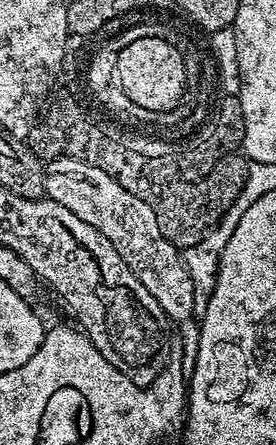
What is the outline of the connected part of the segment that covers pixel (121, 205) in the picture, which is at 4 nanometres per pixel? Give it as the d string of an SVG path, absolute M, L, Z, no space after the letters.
M54 158L45 168L45 193L63 208L71 208L79 220L87 220L91 228L105 230L117 246L121 246L121 254L125 254L125 263L135 272L135 276L159 300L163 308L167 308L174 316L184 319L186 309L193 301L190 284L182 270L180 251L162 240L157 234L157 222L153 222L153 211L137 194L127 192L118 182L111 180L103 172L103 168L90 168L86 162L74 158Z

